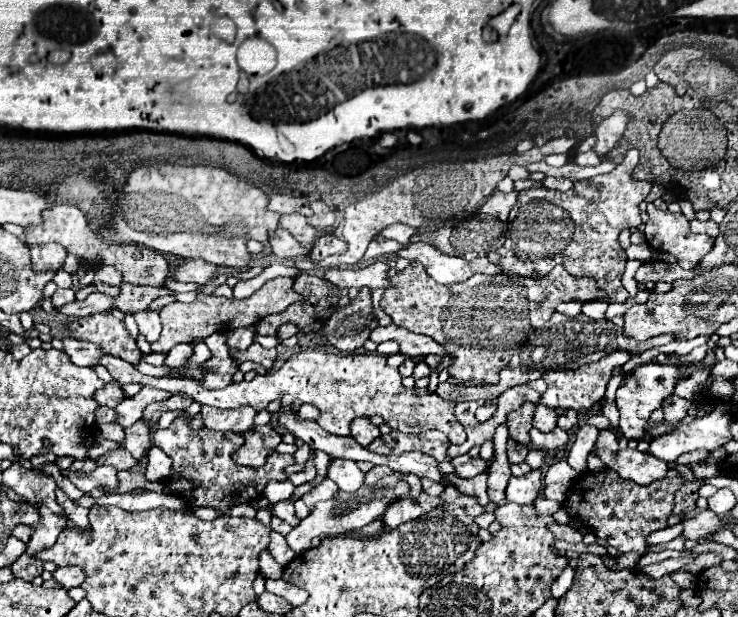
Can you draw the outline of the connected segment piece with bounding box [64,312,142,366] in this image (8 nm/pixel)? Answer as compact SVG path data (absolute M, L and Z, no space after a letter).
M110 312L76 318L64 324L64 328L70 332L70 338L98 344L102 352L110 356L118 356L134 366L142 360L142 352L136 346L136 340L128 334L124 322L116 320Z

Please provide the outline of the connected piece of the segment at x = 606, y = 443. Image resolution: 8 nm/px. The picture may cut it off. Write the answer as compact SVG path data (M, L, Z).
M602 430L596 442L596 448L618 448L618 438L612 430Z

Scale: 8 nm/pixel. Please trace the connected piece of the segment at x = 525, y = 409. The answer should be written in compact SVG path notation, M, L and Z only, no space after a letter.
M524 402L524 406L520 410L514 410L508 414L508 428L510 428L510 436L520 442L520 444L528 444L530 442L530 428L532 428L532 416L534 416L534 404L532 402Z

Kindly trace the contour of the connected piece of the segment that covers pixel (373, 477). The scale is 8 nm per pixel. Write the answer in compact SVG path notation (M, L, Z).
M374 466L368 474L366 474L366 484L376 484L380 478L392 474L392 470L388 466Z

